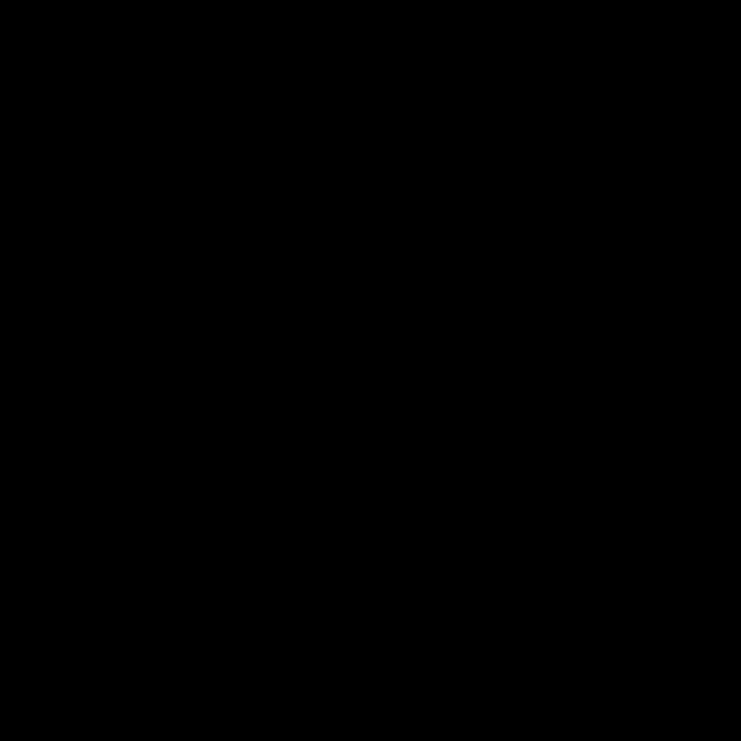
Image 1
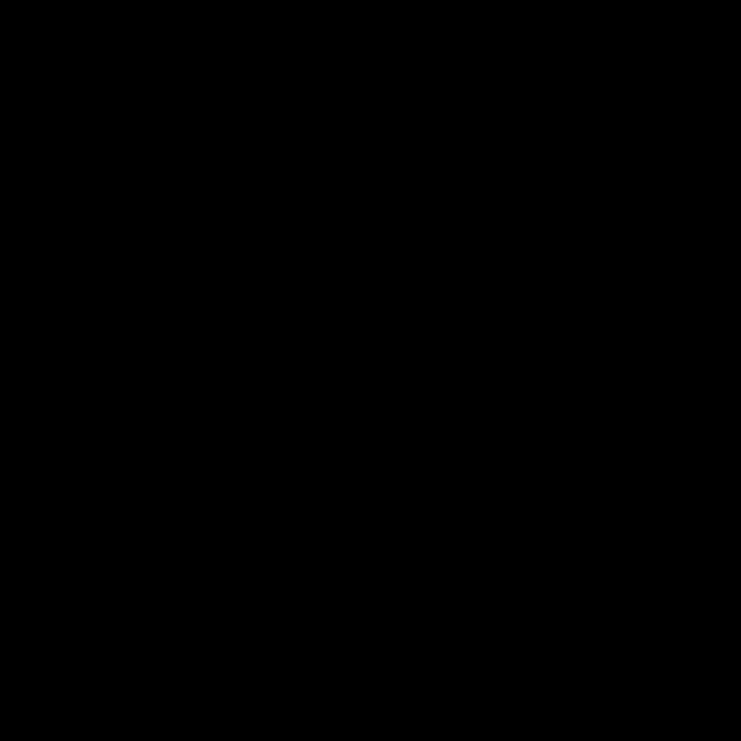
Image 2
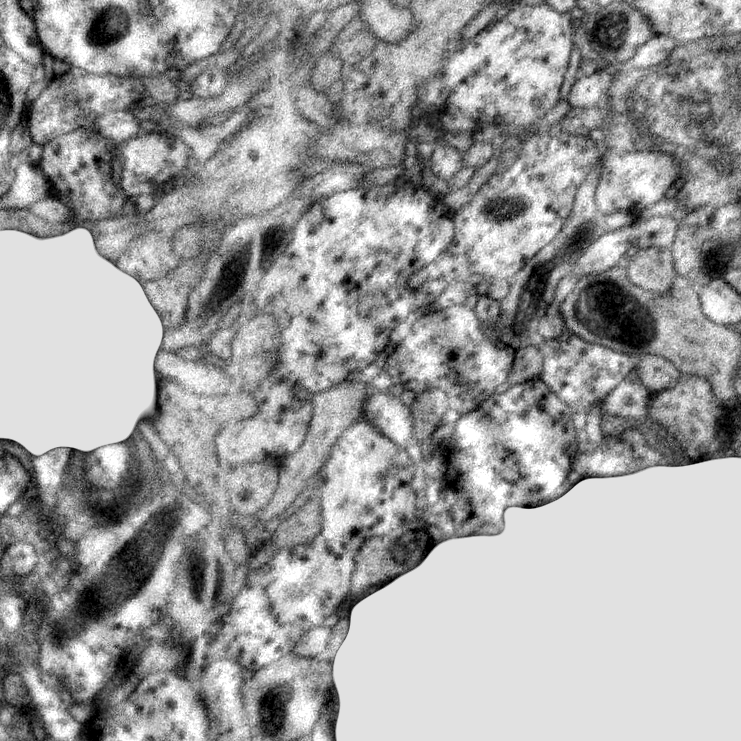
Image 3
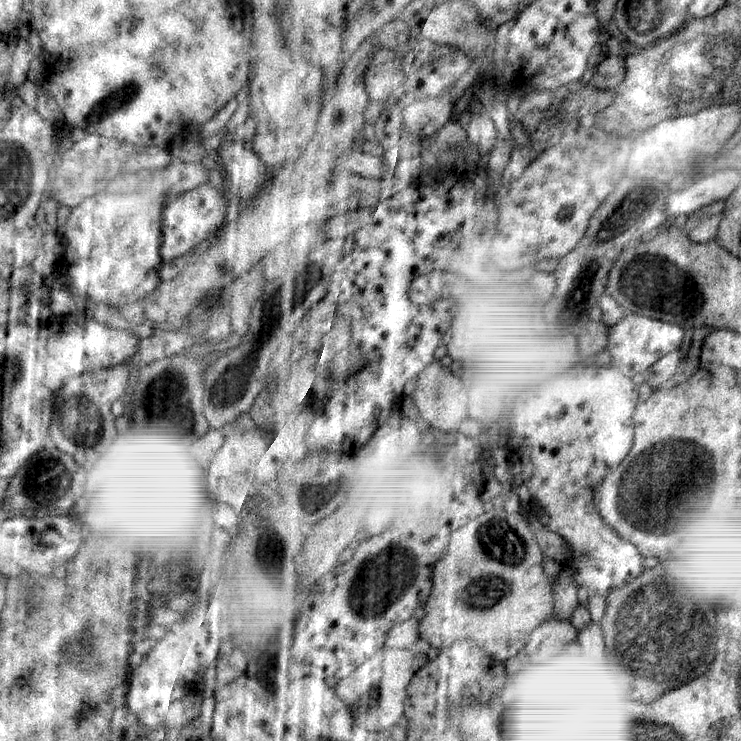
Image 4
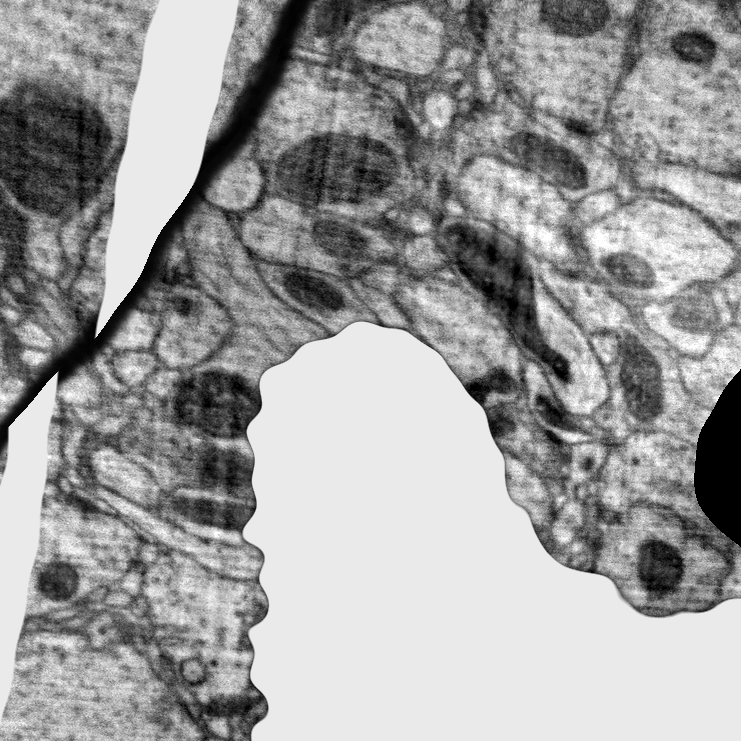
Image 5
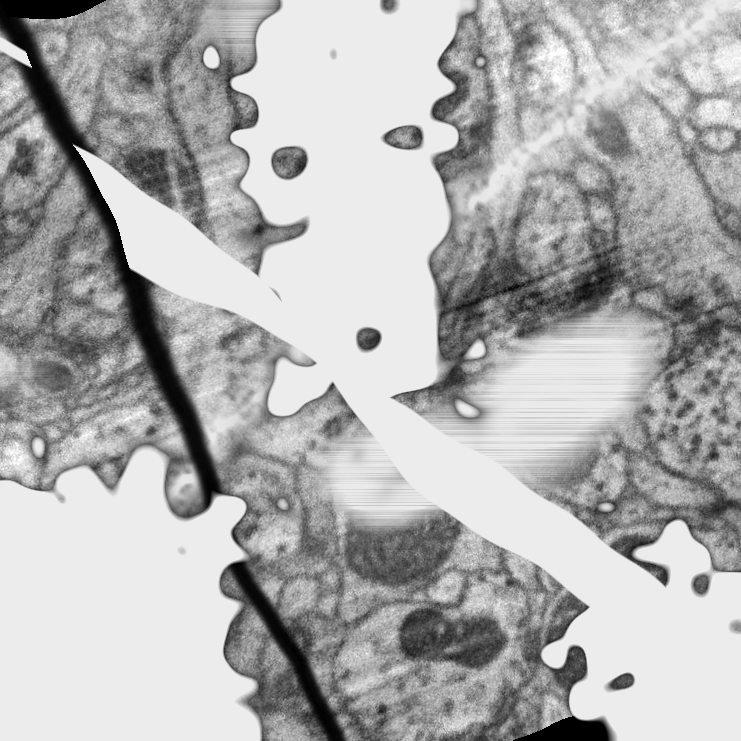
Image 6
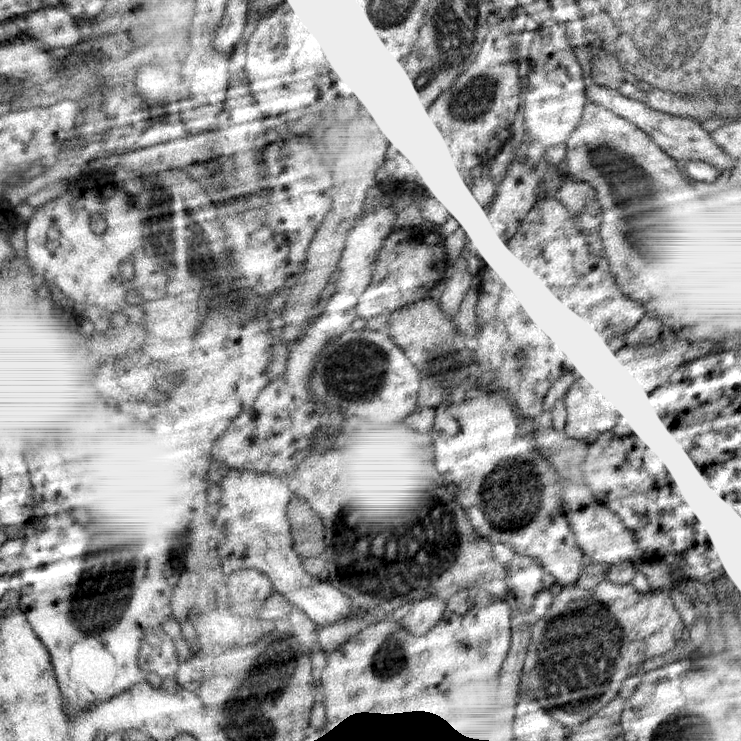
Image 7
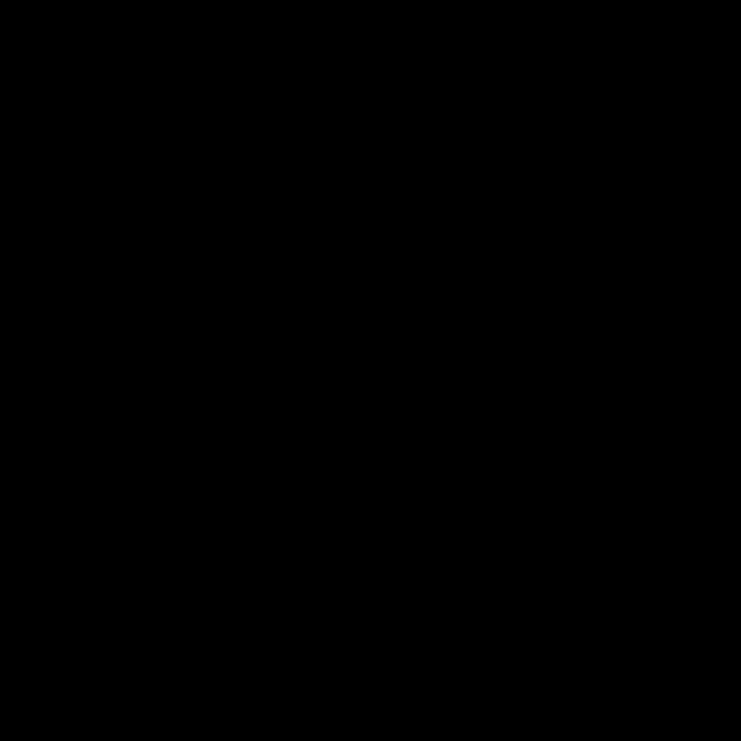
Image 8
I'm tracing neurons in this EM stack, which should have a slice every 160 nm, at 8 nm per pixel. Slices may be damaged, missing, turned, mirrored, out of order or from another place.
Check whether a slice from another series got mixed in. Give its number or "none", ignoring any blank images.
5

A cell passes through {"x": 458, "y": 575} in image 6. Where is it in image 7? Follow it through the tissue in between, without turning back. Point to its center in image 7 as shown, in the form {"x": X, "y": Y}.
{"x": 425, "y": 615}

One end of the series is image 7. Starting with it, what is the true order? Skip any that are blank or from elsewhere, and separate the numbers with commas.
7, 6, 3, 4

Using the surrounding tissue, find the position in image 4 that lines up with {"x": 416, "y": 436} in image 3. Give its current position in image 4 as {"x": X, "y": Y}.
{"x": 479, "y": 427}

